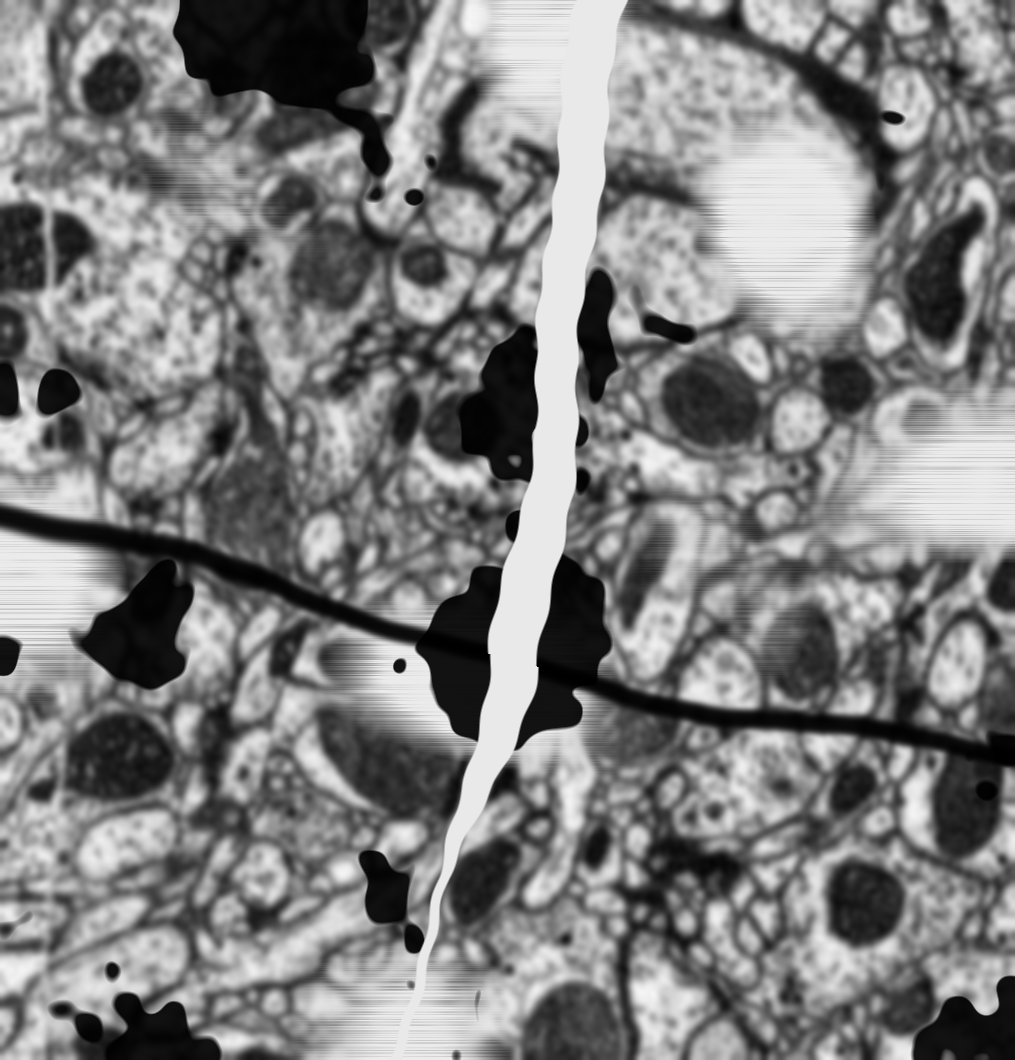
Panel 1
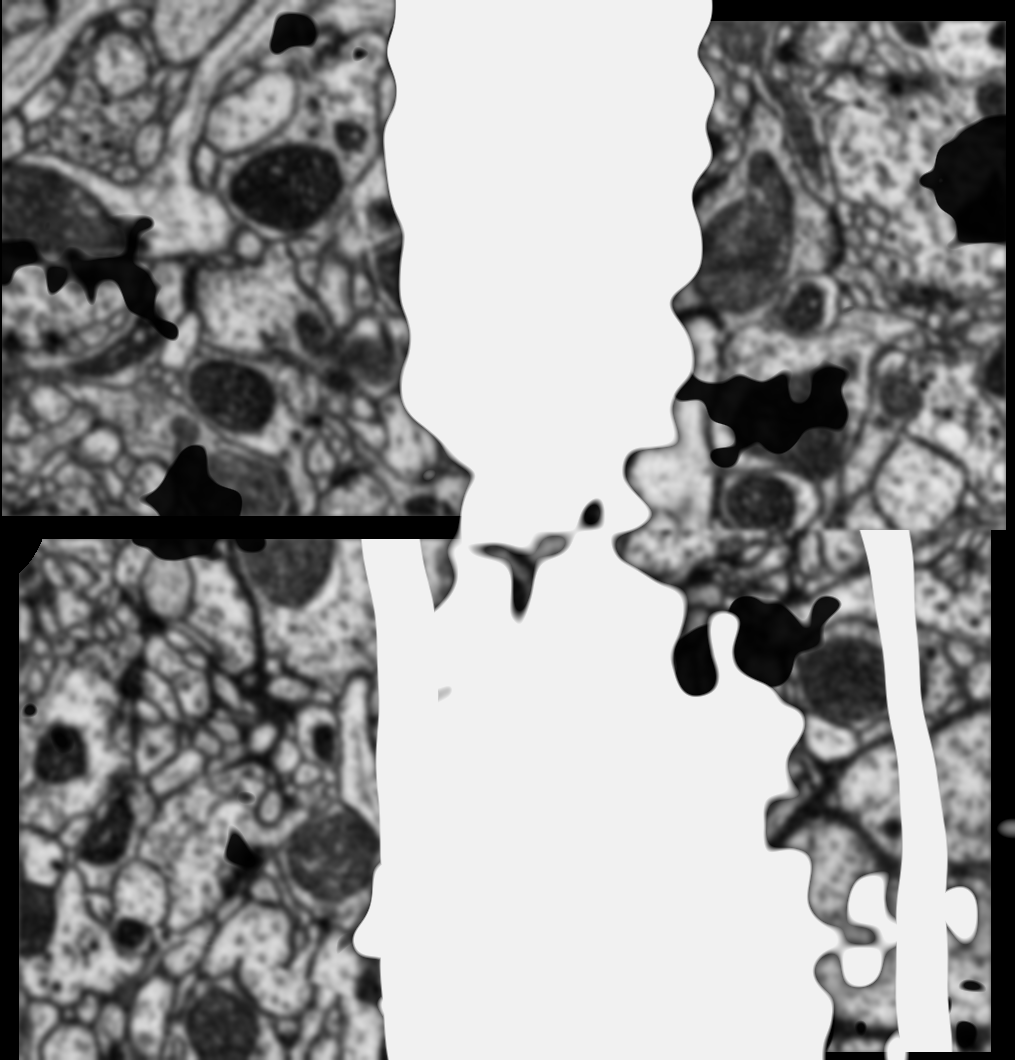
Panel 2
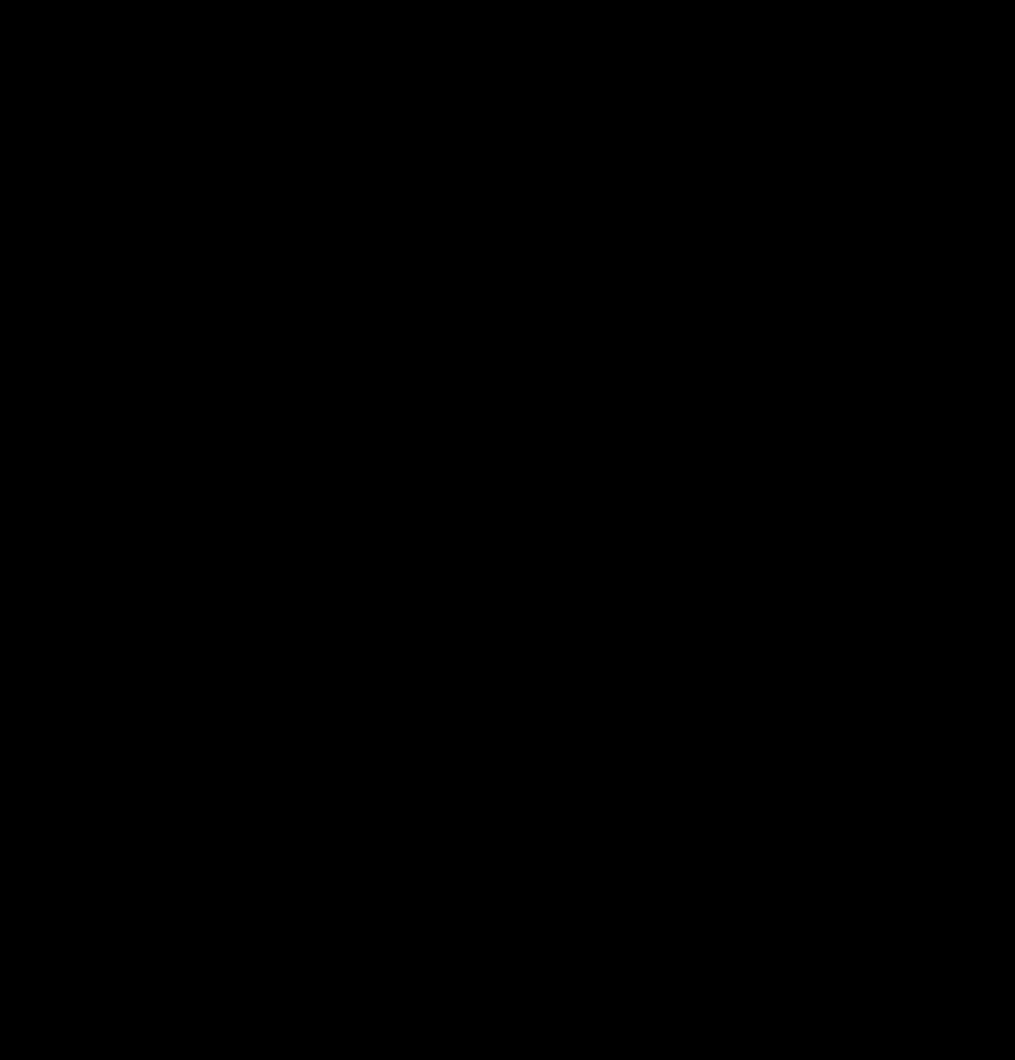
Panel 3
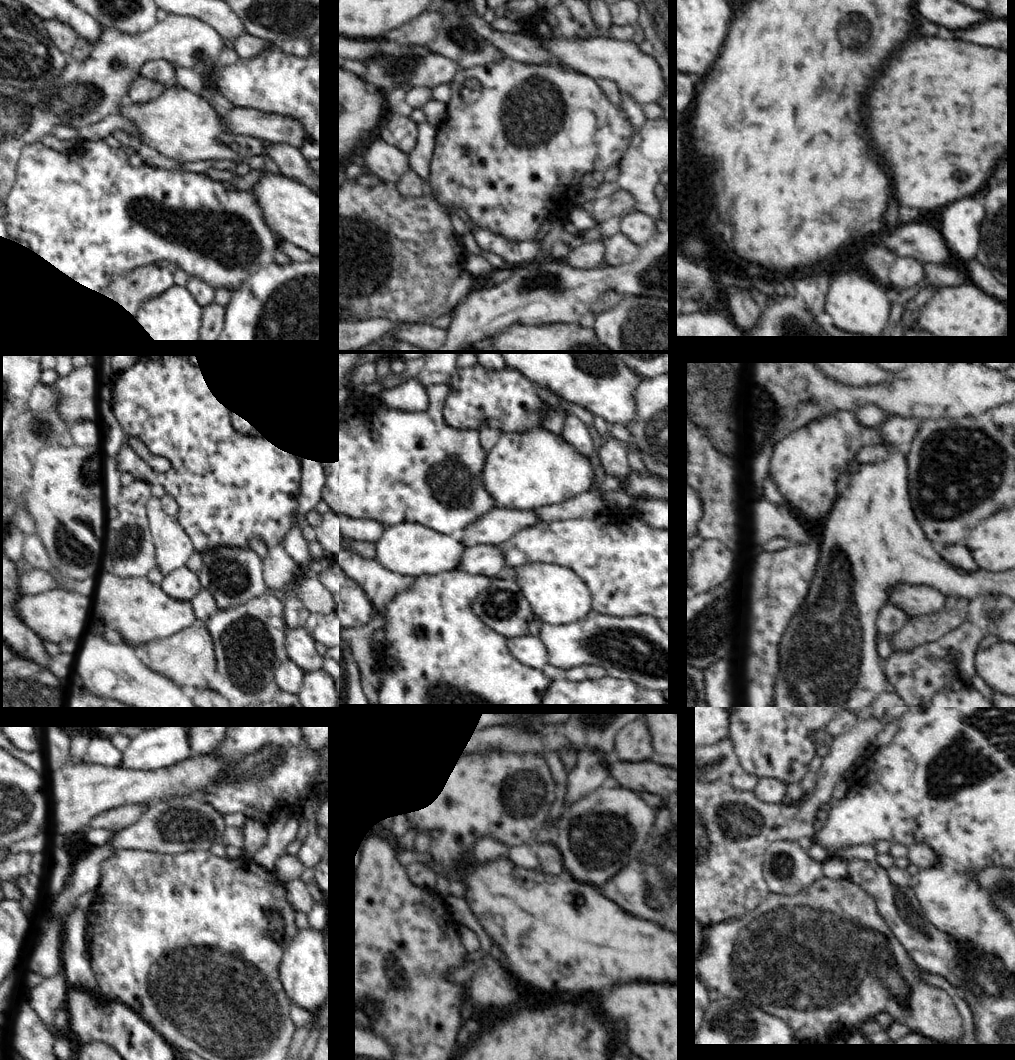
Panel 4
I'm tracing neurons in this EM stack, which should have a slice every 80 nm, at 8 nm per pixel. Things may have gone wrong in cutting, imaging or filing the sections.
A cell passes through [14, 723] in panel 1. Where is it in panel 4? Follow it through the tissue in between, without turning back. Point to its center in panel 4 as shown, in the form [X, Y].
[318, 693]

